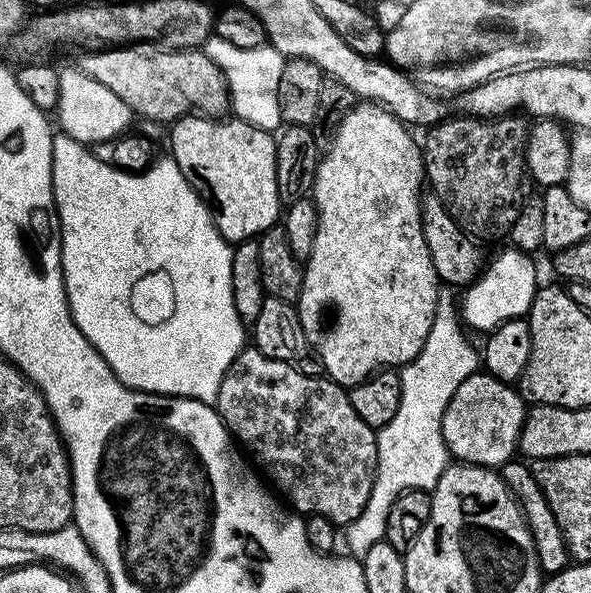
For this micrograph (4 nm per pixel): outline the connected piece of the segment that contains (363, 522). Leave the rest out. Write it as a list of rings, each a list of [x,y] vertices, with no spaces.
[[[440,284],[437,291],[435,319],[431,331],[419,355],[400,370],[401,387],[399,408],[390,423],[377,434],[377,463],[375,483],[367,505],[359,518],[346,526],[344,534],[348,554],[357,560],[366,557],[375,543],[384,540],[387,514],[391,504],[404,490],[423,489],[431,491],[449,464],[448,449],[442,435],[443,411],[451,396],[459,389],[464,379],[478,372],[481,355],[465,342],[461,333],[463,325],[459,314],[459,291],[456,286]]]

